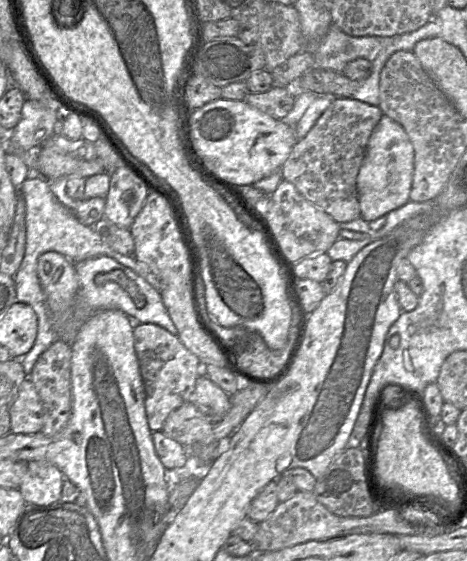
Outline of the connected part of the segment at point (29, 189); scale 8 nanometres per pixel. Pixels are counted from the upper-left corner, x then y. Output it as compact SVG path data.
M27 177L18 191L24 196L26 203L26 242L29 242L29 266L32 266L30 270L35 268L35 272L37 272L36 257L44 250L52 249L52 251L64 255L72 262L107 256L133 270L156 290L161 290L161 281L145 264L137 261L134 256L125 256L116 252L101 239L93 227L80 223L74 214L55 196L47 179L44 177Z

